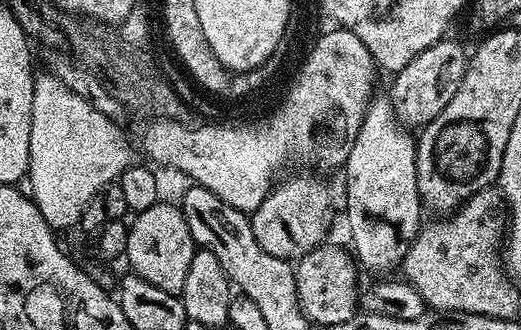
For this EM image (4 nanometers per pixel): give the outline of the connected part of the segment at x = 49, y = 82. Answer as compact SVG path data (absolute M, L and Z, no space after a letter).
M45 70L39 71L34 77L34 93L32 94L32 134L30 135L30 171L28 173L28 181L30 180L30 188L28 187L29 195L32 197L34 205L40 210L40 214L44 214L44 218L49 222L51 228L61 230L61 228L70 228L73 226L81 225L82 215L84 214L84 206L88 206L88 202L92 202L94 196L99 195L105 189L107 184L113 184L117 181L118 177L122 175L122 171L129 168L132 163L130 157L130 144L126 141L126 136L122 133L123 129L119 125L114 124L100 114L89 102L89 99L76 94L73 90L60 80L60 78L52 71Z

